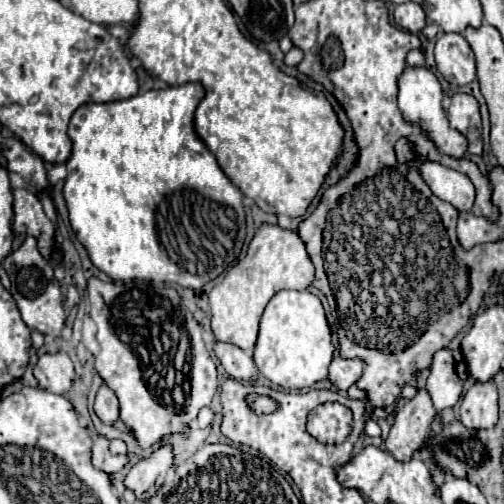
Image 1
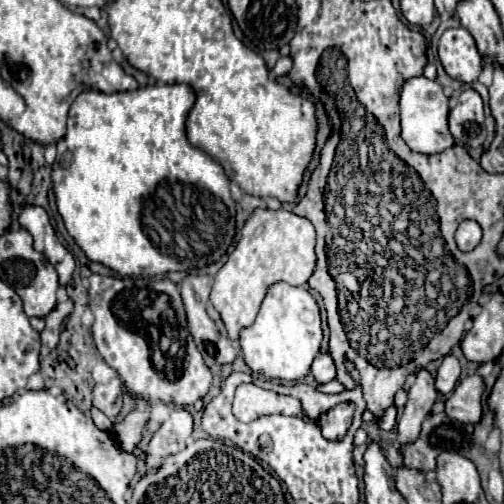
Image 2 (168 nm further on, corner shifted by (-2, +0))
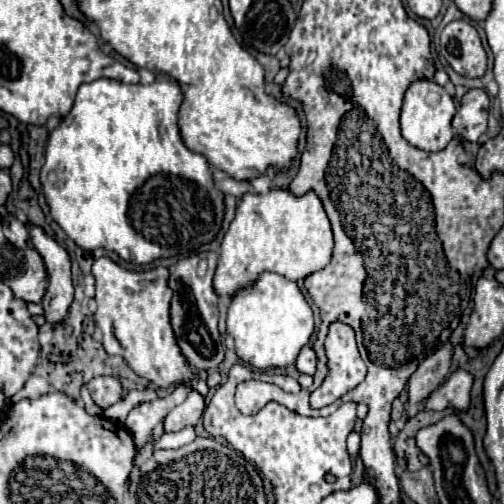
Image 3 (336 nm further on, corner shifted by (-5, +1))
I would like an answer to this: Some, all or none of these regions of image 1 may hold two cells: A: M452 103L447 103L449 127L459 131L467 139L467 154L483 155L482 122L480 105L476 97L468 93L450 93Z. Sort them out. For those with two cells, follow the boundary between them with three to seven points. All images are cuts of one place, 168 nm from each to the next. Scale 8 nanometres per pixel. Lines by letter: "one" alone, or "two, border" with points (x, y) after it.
A: one

